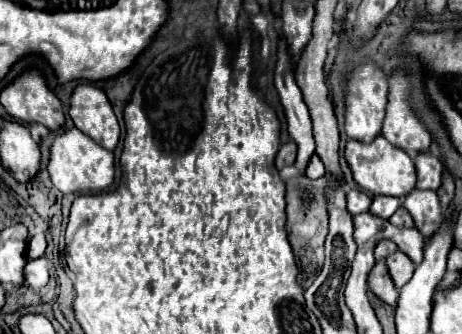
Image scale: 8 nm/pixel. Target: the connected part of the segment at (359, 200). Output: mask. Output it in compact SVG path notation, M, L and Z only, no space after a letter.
M351 190L347 194L347 210L357 216L357 214L363 214L363 212L369 212L369 206L371 206L371 196L361 192L361 190Z

